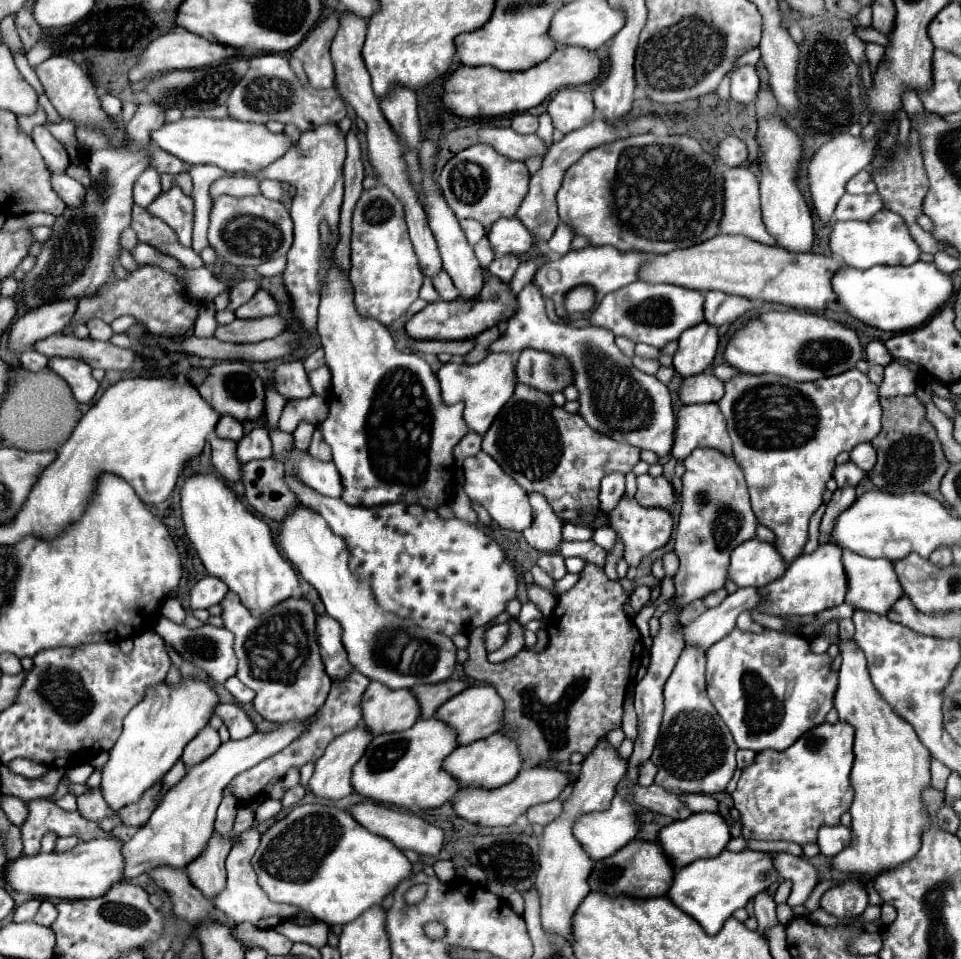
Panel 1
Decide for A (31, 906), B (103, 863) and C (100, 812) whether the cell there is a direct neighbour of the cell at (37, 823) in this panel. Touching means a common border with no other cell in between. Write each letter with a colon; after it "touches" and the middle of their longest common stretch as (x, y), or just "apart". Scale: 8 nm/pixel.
A: apart
B: touches (96, 838)
C: touches (87, 818)

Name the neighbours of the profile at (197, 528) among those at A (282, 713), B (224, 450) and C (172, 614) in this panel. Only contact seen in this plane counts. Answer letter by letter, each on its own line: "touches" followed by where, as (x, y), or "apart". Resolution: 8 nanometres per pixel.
A: touches (265, 610)
B: touches (222, 479)
C: apart

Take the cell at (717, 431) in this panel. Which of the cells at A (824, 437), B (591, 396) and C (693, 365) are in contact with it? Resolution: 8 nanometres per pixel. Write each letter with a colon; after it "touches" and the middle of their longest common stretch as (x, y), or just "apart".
A: touches (726, 427)
B: touches (674, 430)
C: apart

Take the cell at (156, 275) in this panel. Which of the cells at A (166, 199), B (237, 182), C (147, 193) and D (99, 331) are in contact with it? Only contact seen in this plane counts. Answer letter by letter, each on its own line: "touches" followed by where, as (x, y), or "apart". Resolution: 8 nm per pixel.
A: apart
B: apart
C: apart
D: touches (98, 317)

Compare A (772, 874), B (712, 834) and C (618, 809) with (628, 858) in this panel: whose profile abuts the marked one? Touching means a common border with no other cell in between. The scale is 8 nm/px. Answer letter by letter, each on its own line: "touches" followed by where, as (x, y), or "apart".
A: touches (673, 881)
B: touches (666, 855)
C: touches (615, 853)

